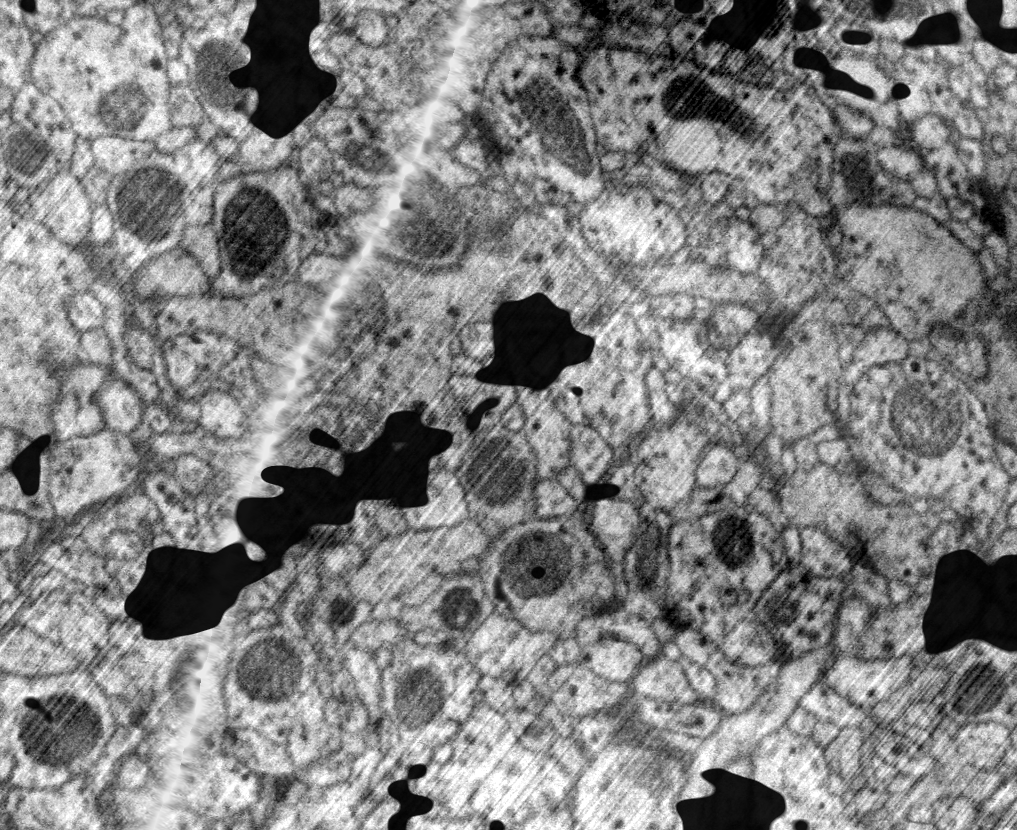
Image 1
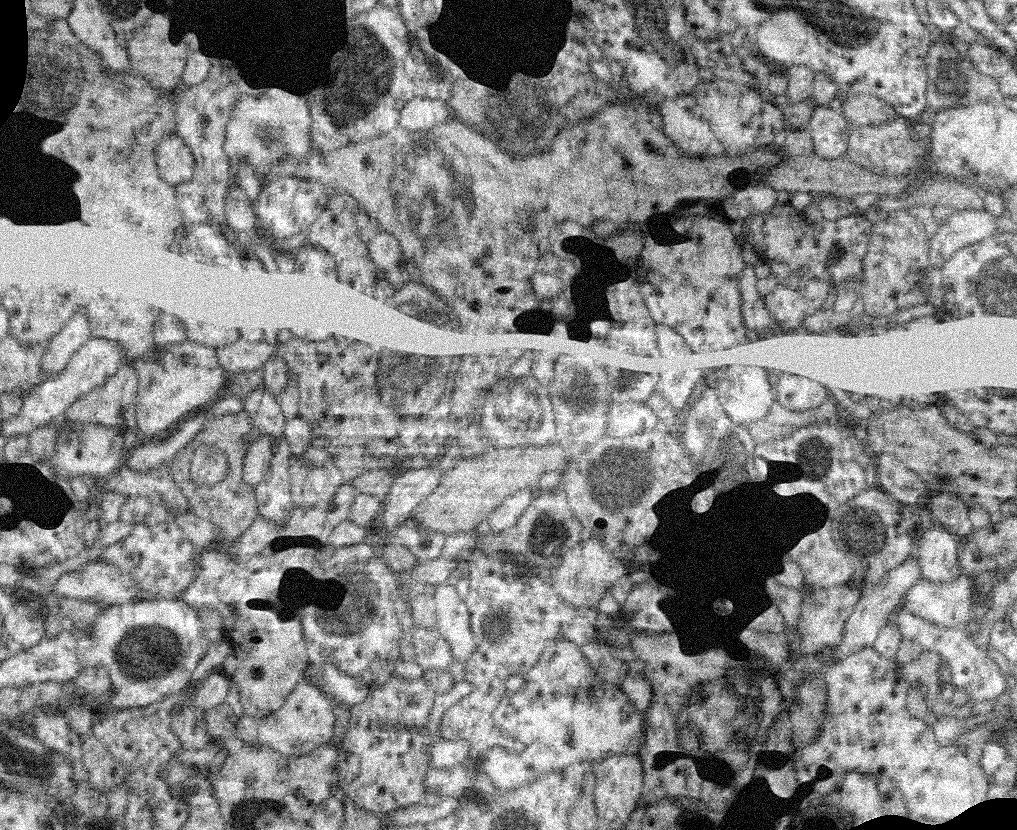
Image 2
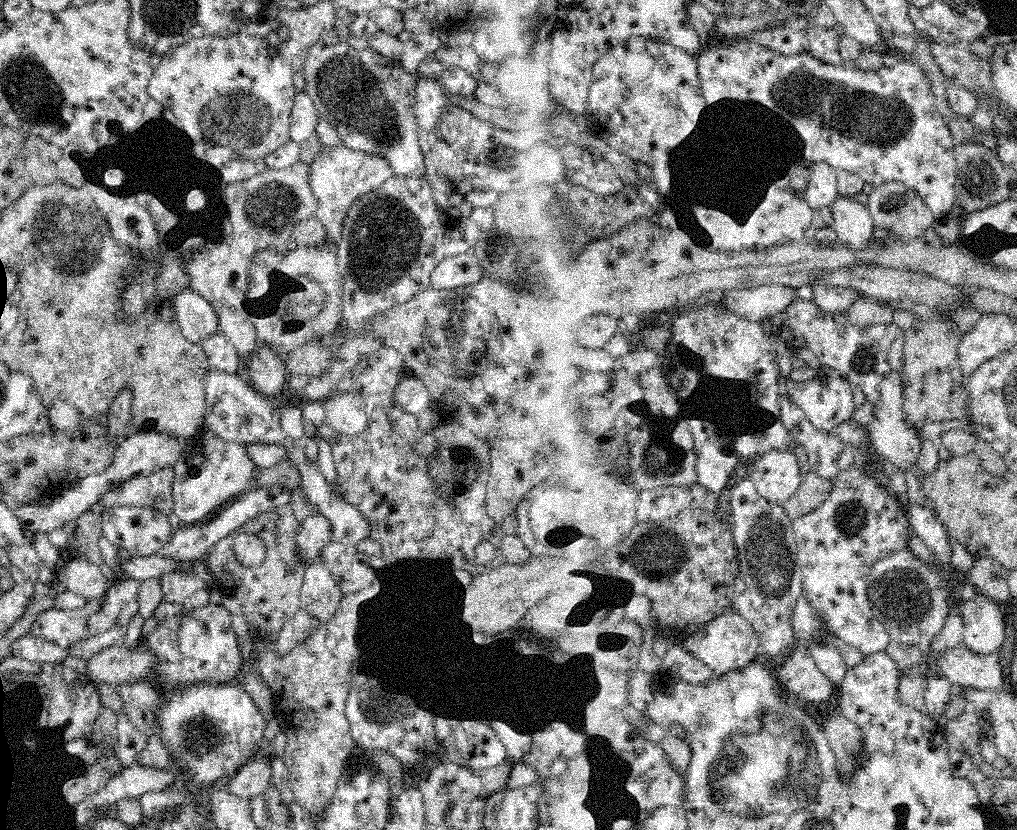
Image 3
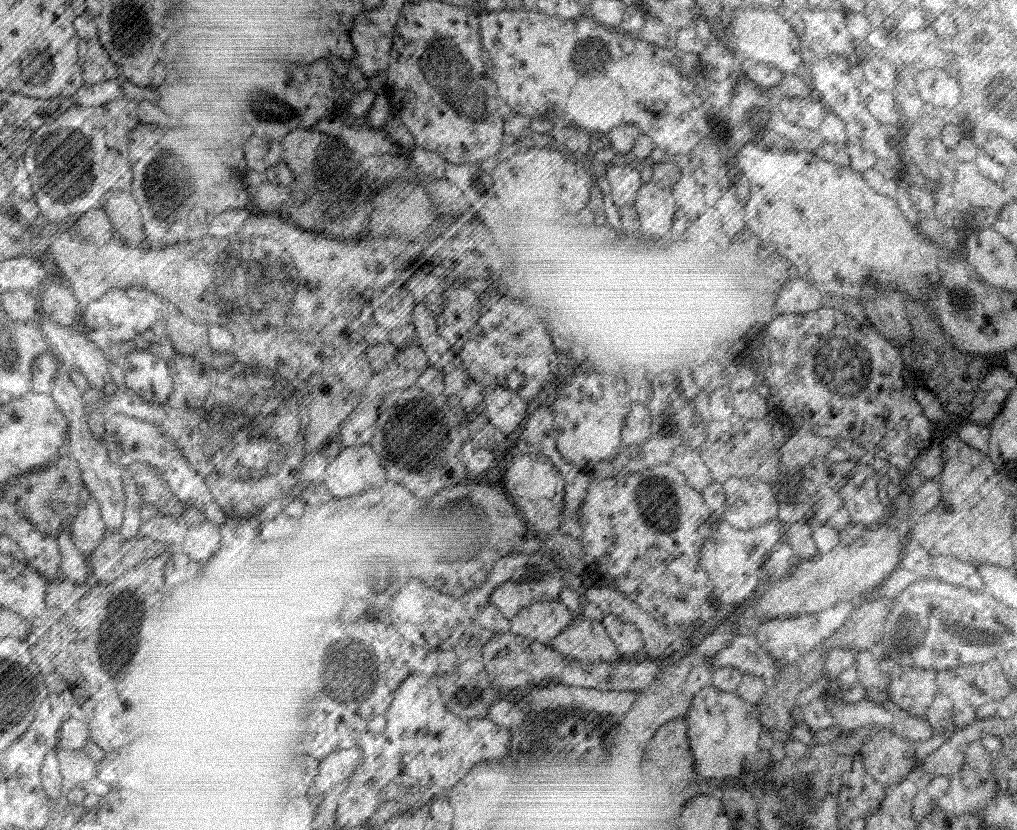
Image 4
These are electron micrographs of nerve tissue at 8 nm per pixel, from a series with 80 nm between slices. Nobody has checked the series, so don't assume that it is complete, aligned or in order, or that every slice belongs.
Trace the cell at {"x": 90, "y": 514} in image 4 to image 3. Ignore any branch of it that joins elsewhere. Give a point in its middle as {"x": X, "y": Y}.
{"x": 315, "y": 534}

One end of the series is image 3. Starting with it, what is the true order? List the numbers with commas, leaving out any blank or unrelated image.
3, 2, 1, 4

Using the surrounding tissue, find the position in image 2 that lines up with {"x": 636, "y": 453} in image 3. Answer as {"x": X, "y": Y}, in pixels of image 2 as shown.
{"x": 600, "y": 374}

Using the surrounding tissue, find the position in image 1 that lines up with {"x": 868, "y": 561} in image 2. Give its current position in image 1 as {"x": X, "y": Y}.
{"x": 785, "y": 640}

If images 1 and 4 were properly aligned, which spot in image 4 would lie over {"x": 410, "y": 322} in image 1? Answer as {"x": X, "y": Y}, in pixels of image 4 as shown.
{"x": 321, "y": 293}

